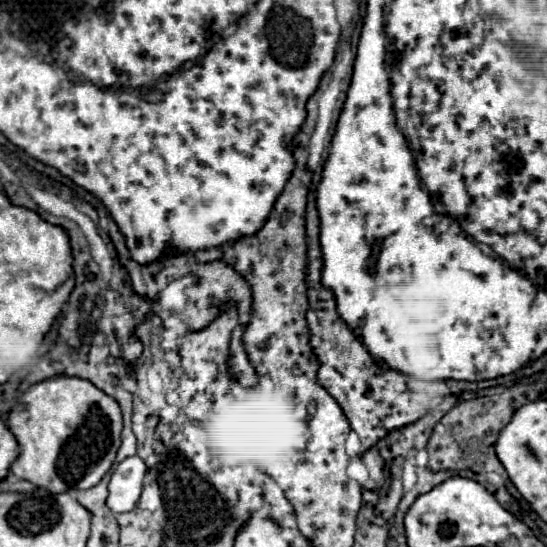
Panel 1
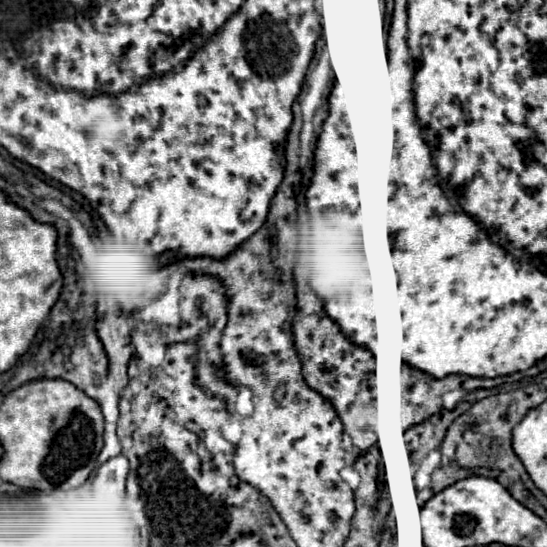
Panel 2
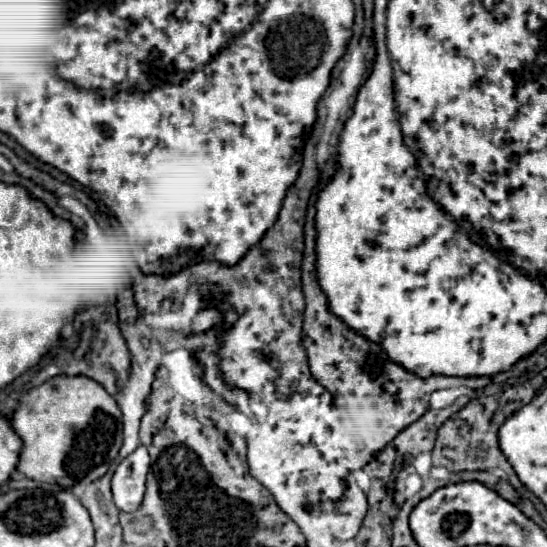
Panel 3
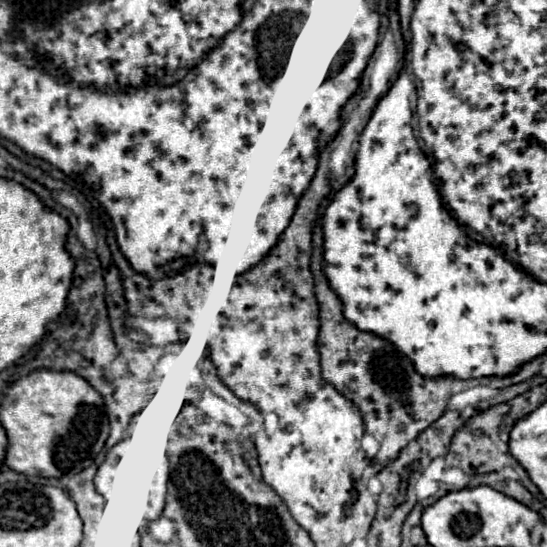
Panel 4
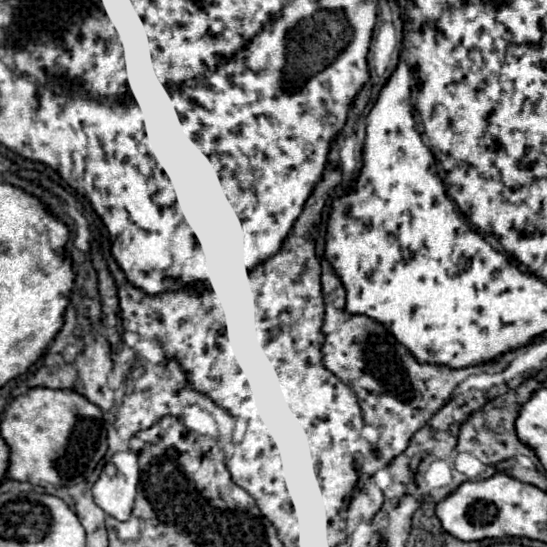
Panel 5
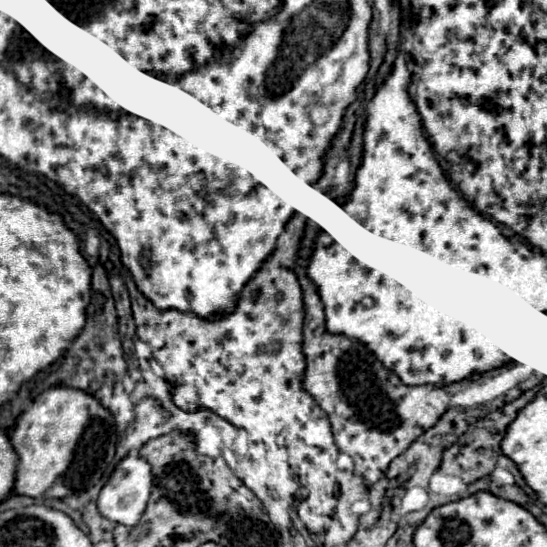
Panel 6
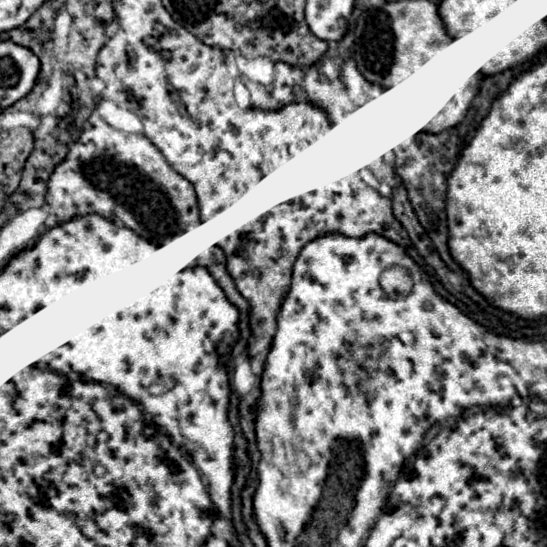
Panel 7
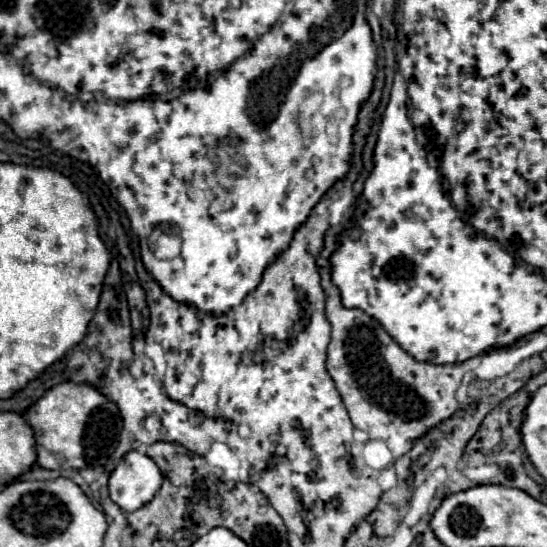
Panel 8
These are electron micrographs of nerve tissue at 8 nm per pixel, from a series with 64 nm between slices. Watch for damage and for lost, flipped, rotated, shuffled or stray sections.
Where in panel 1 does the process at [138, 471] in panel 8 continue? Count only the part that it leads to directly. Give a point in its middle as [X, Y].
[126, 484]

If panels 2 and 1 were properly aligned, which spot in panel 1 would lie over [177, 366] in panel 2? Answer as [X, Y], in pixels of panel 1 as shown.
[197, 363]

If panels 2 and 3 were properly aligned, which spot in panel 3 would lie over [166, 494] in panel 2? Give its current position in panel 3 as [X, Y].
[184, 491]

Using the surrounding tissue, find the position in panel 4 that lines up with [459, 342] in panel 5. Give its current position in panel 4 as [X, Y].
[471, 349]

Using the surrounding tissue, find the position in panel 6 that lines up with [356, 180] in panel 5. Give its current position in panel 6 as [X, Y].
[348, 176]

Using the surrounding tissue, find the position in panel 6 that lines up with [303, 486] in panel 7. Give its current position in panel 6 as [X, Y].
[324, 74]

